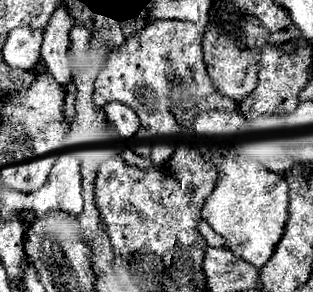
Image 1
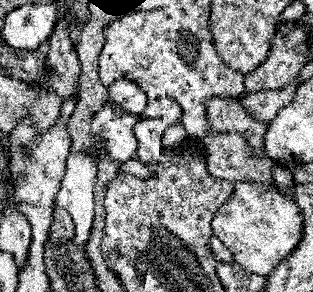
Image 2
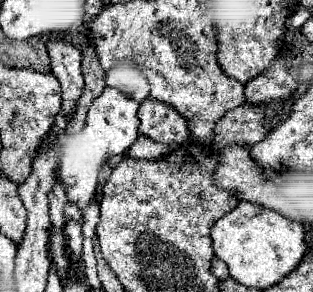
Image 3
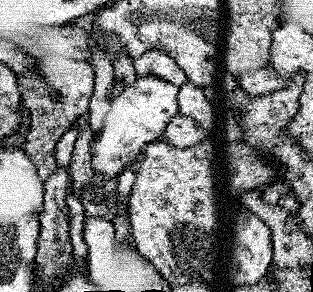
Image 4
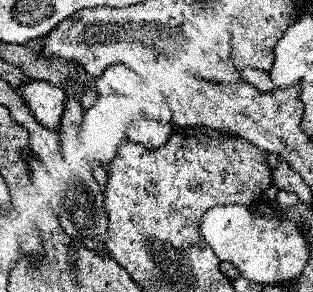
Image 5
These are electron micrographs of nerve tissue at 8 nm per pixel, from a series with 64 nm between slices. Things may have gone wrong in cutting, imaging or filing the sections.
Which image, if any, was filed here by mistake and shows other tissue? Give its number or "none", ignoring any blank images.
none

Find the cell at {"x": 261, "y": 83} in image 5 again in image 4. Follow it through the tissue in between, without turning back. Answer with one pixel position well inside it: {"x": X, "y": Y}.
{"x": 261, "y": 82}

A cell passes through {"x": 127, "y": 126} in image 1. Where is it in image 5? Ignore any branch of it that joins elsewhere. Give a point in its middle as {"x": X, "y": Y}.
{"x": 117, "y": 79}

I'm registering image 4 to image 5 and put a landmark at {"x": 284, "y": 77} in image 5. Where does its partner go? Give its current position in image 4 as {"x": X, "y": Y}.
{"x": 279, "y": 78}

